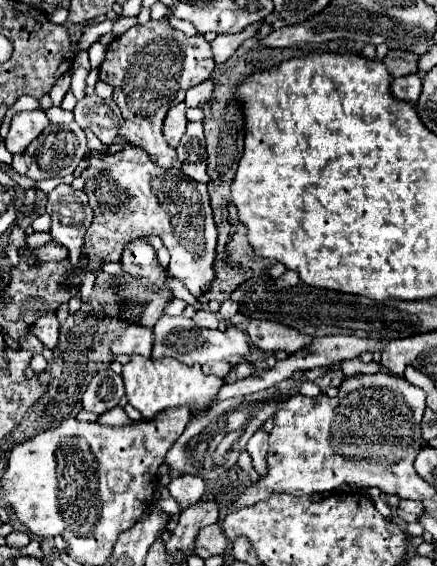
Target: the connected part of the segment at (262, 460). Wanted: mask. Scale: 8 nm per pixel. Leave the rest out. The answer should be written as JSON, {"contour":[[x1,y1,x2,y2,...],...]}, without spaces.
{"contour":[[265,430,255,432,251,436,251,440,247,442,247,452,253,458,253,466,259,476,263,476,267,472,267,444,269,444,269,432,265,432]]}

